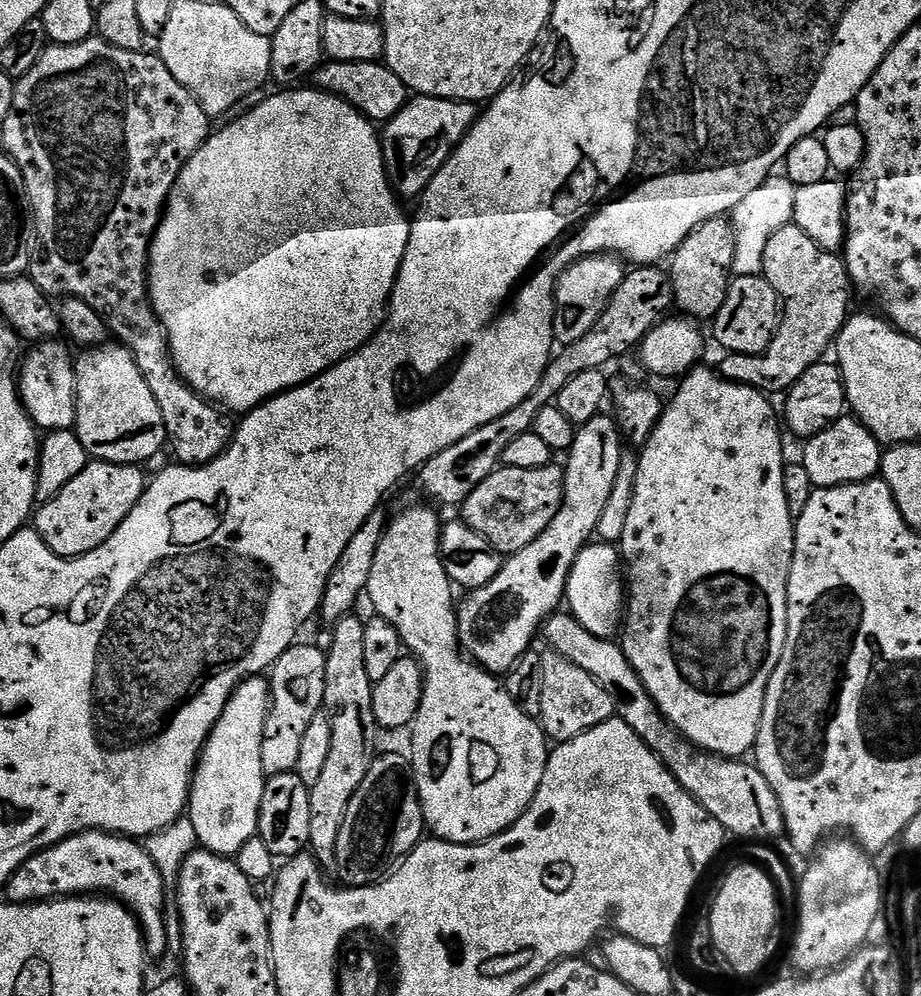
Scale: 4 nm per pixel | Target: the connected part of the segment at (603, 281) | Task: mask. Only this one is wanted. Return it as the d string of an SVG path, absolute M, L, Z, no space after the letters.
M608 254L587 256L578 263L571 264L556 283L556 309L552 323L555 343L563 346L578 342L578 338L582 338L582 334L586 334L586 330L590 330L590 326L594 326L594 322L598 322L598 318L606 310L614 290L618 290L618 286L622 286L625 275L625 265Z

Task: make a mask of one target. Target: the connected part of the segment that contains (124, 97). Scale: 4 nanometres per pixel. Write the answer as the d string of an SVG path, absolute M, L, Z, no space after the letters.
M93 35L88 40L83 40L77 44L52 44L44 51L42 58L38 58L38 66L34 66L34 70L30 70L30 74L26 74L21 80L16 81L16 89L14 90L14 106L10 110L10 118L6 118L6 122L2 125L4 132L4 148L3 151L11 160L16 163L18 170L22 170L22 178L26 182L26 194L28 195L28 205L32 208L32 223L34 225L34 251L32 254L32 263L28 265L27 275L34 281L40 289L49 296L49 298L71 298L74 300L85 300L90 306L94 306L94 310L98 310L100 317L106 322L109 333L125 348L130 350L130 354L134 358L134 366L138 366L138 370L142 370L142 374L146 378L146 386L150 386L150 394L154 394L154 402L158 402L158 410L162 410L162 422L166 426L166 434L168 435L168 444L170 452L177 456L181 465L190 468L199 468L201 464L209 464L210 461L218 458L228 449L228 445L232 442L232 434L234 431L233 421L228 421L229 417L217 405L207 401L200 396L187 382L178 374L178 370L172 364L172 353L168 350L168 331L164 329L164 323L158 318L158 314L152 309L152 301L148 293L148 256L152 252L152 240L156 237L156 231L160 225L160 220L164 216L164 210L168 207L168 198L172 195L172 187L178 182L178 178L182 174L182 170L186 166L186 162L190 158L194 158L203 144L208 141L210 135L210 118L206 114L206 110L202 110L202 106L194 98L194 94L190 94L190 90L186 90L186 86L182 86L182 82L178 82L178 78L174 78L174 74L170 74L170 70L166 70L166 62L162 62L159 55L150 54L151 51L131 52L130 50L118 50L118 46L110 46L105 40L101 40L99 36Z

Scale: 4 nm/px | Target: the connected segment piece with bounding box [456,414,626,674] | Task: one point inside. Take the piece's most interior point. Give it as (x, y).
(496, 624)

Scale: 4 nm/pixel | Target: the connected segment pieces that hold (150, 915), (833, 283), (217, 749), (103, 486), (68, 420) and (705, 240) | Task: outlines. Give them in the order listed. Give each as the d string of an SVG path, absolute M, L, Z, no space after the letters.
M79 832L60 844L30 857L8 880L7 899L14 904L31 904L53 898L85 894L107 894L132 911L140 922L149 957L168 952L168 916L164 912L166 882L143 843L111 832Z
M794 223L782 226L782 230L778 230L774 238L770 238L770 242L766 242L762 275L770 282L770 286L774 286L778 301L778 323L774 338L761 356L729 355L722 372L735 384L745 384L765 394L784 394L794 386L794 382L798 382L798 378L802 378L802 374L806 374L806 370L810 370L810 366L825 359L824 351L827 348L829 351L835 345L837 336L848 321L848 303L854 297L854 289L843 259L837 253L822 250L817 244L810 242L810 238L806 238L806 234L802 234L802 230L798 230Z
M264 678L244 680L234 690L230 702L226 702L226 710L222 710L222 718L212 728L200 751L200 759L196 761L196 770L192 773L192 791L188 794L186 814L190 822L194 822L194 830L199 847L219 856L236 857L238 850L246 846L246 842L257 835L258 814L262 806L264 781L262 770L262 738L266 730L266 718L272 709L272 689Z
M92 460L71 482L66 482L53 500L43 501L35 509L34 527L36 533L46 542L54 554L66 560L85 556L122 526L122 522L138 506L146 487L145 469L134 464L111 464L105 460Z
M63 339L45 340L23 357L18 369L20 400L37 429L62 432L76 427L76 365L74 352Z
M727 219L707 220L676 247L670 257L670 275L674 290L674 308L681 317L693 322L711 322L715 320L722 302L726 302L728 285L734 279L734 238L732 225Z

